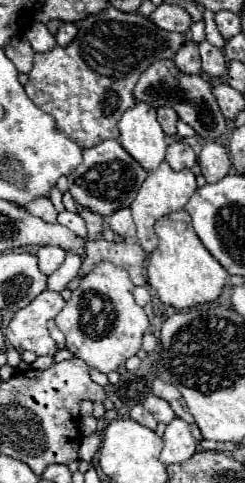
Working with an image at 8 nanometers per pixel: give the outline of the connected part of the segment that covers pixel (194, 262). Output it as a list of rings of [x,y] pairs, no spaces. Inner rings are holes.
[[[185,210],[171,212],[157,220],[155,232],[159,236],[159,246],[149,254],[147,282],[157,292],[161,302],[171,304],[177,310],[213,302],[221,294],[229,274],[197,238],[191,216]]]

